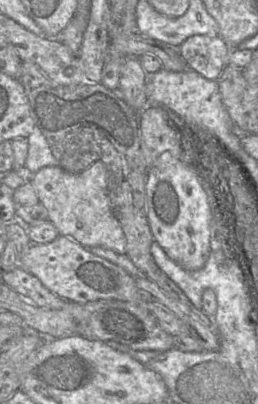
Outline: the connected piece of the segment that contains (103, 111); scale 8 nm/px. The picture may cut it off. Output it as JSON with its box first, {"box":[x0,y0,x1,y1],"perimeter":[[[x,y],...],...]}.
{"box":[20,62,215,327],"perimeter":[[[22,62],[20,83],[27,96],[35,125],[45,136],[51,151],[58,161],[58,166],[70,173],[86,170],[96,161],[101,161],[107,169],[107,190],[111,209],[121,224],[126,237],[126,254],[134,265],[149,279],[153,280],[171,298],[179,301],[185,308],[195,314],[204,326],[215,327],[212,317],[196,308],[179,286],[173,282],[155,263],[151,254],[151,244],[154,241],[146,208],[147,167],[141,151],[139,113],[132,109],[120,96],[118,91],[107,89],[102,83],[83,82],[73,85],[60,85],[47,77],[42,70],[32,62]]]}

